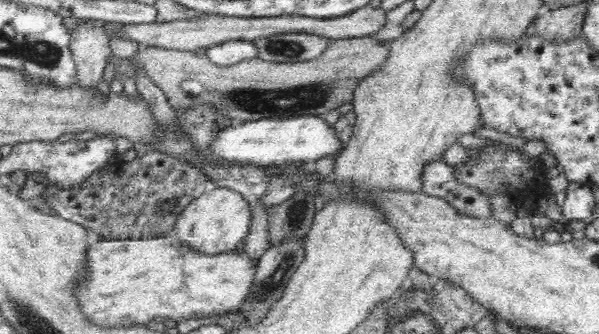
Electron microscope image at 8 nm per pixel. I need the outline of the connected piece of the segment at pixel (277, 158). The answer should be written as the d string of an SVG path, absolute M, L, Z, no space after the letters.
M302 115L292 119L260 119L242 121L238 127L218 133L213 144L216 156L240 164L284 164L289 162L313 163L322 157L338 158L342 154L342 141L336 129L326 123L323 115Z

